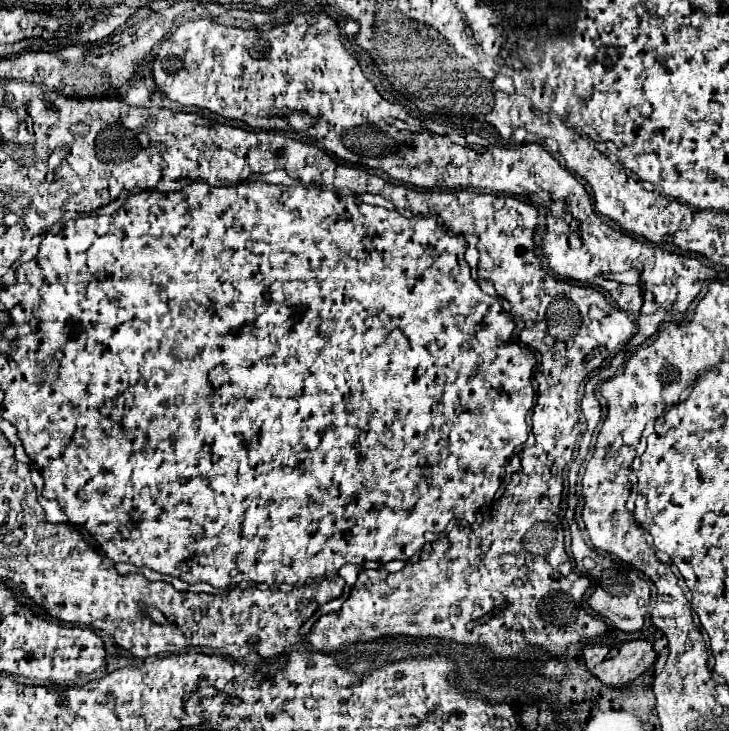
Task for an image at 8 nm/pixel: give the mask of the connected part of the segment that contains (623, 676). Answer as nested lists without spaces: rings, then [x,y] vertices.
[[[632,639],[618,647],[612,655],[608,645],[586,645],[584,659],[590,673],[606,685],[624,685],[642,675],[656,661],[652,643],[646,639]]]

